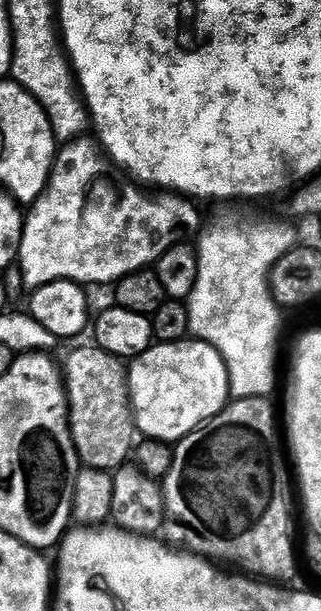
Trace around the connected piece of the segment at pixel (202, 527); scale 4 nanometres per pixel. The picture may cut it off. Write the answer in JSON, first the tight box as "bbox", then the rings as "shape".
{"bbox":[162,396,298,582],"shape":[[[262,396],[233,399],[217,416],[175,441],[172,465],[162,479],[167,517],[162,532],[173,545],[197,556],[225,565],[237,564],[240,567],[237,569],[264,582],[288,582],[284,580],[295,578],[296,560],[298,564],[298,540],[292,537],[294,484],[288,481],[290,468],[284,465],[286,452],[280,449],[282,436],[276,433],[276,412],[272,402]]]}

